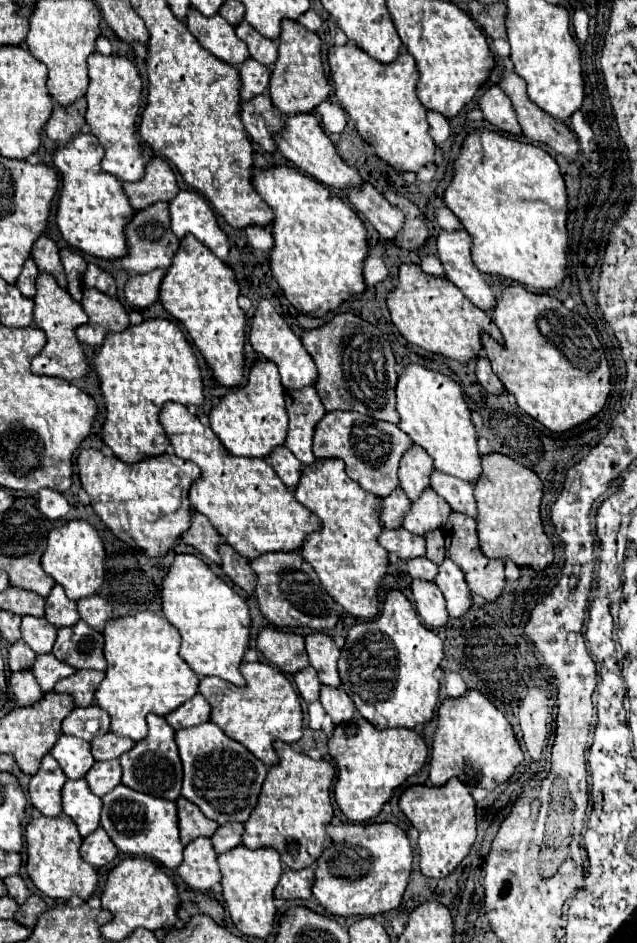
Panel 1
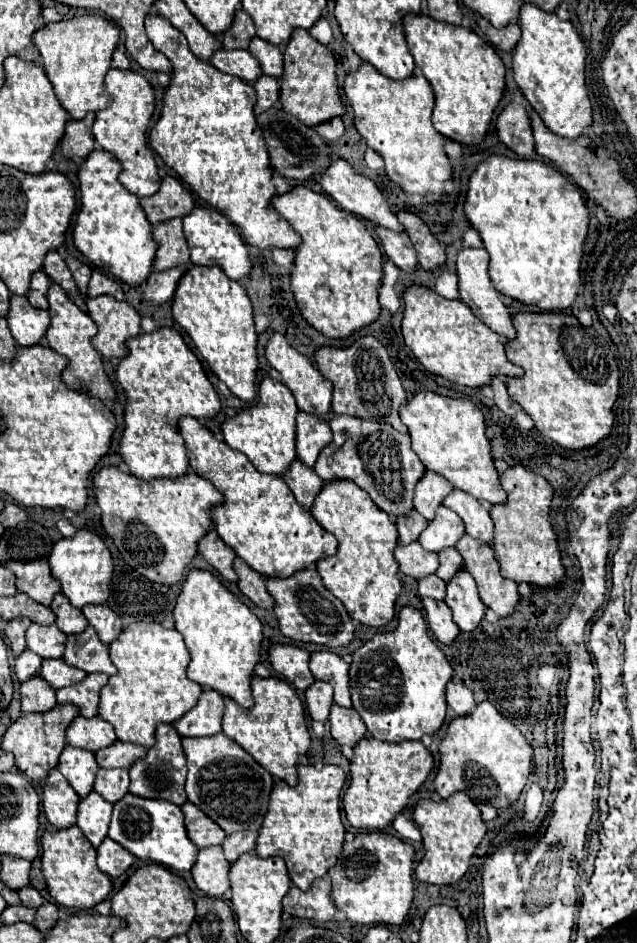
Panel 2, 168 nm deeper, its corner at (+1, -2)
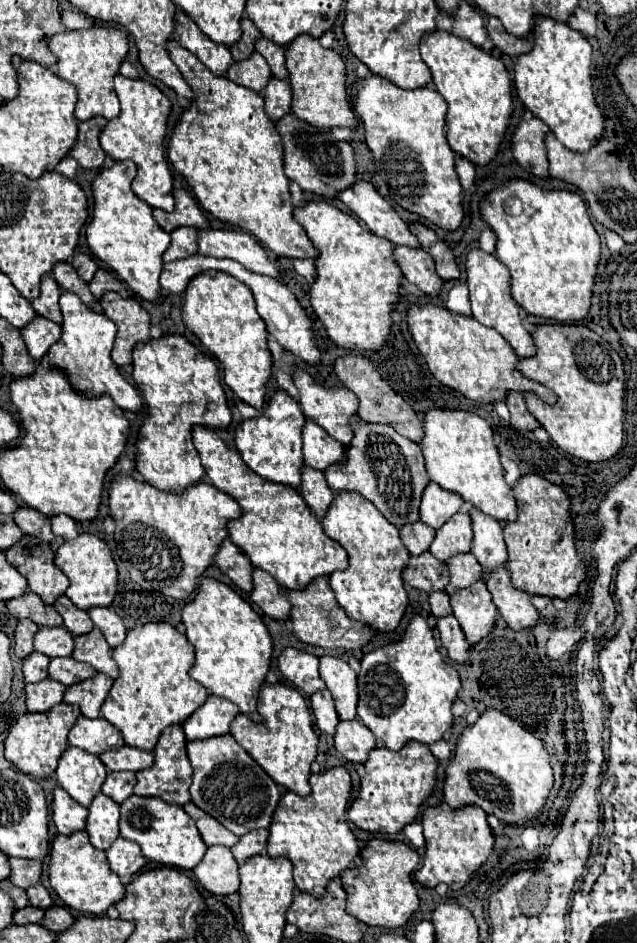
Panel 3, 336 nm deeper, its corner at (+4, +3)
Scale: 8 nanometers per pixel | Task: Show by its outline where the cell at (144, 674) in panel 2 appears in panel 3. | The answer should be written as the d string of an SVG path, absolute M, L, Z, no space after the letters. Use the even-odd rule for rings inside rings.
M148 623L128 631L124 645L116 647L112 657L120 667L120 677L102 705L102 717L120 729L130 747L154 751L162 729L182 725L208 697L208 691L188 675L194 665L194 647L168 623Z

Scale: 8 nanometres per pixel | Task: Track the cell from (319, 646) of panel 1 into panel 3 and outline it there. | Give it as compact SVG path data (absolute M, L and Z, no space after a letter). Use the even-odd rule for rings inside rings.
M320 657L320 677L336 701L336 711L342 721L356 717L358 681L356 671L338 657Z

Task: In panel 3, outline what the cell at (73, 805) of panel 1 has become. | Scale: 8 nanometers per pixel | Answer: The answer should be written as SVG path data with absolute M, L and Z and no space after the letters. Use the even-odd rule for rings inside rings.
M100 793L98 797L94 797L88 811L90 811L90 817L88 817L86 831L90 835L90 843L96 849L106 851L120 837L120 829L118 829L120 805Z

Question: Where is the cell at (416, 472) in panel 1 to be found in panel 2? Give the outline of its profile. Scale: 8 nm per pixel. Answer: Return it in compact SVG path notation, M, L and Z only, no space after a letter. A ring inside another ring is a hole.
M427 470L421 478L421 482L417 482L415 486L415 494L413 494L413 508L425 516L427 520L431 520L435 516L437 506L443 502L443 498L449 494L453 486L441 478L439 474L433 474L431 470Z

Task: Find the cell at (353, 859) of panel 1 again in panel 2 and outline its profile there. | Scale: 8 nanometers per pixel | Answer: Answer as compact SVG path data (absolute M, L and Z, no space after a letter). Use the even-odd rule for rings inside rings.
M361 832L353 840L345 842L337 864L327 872L333 886L331 898L337 910L343 912L353 924L401 924L413 902L413 852L411 844L385 832Z

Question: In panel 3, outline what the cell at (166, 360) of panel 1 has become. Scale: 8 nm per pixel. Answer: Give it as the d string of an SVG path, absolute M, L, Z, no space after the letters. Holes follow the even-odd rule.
M164 335L160 339L150 339L148 343L138 343L134 347L134 363L132 363L132 379L146 403L146 421L140 427L140 439L136 443L136 469L144 477L146 483L162 489L166 493L184 493L190 485L200 483L206 475L198 451L192 445L192 429L196 425L212 427L212 429L226 429L232 421L232 413L228 409L226 393L220 385L220 371L218 365L198 351L192 343L188 343L182 335Z

